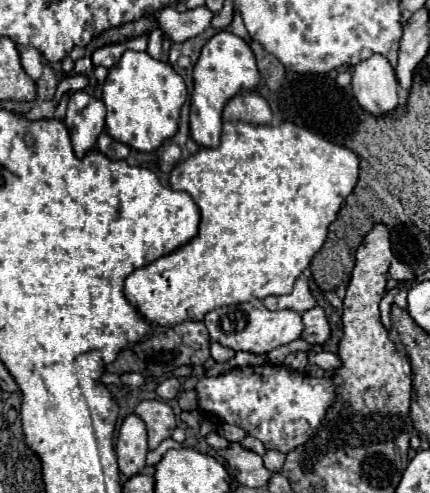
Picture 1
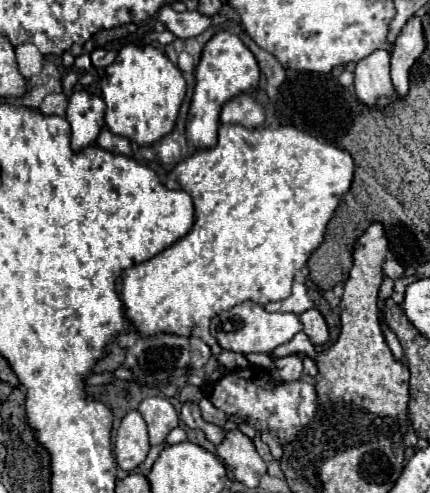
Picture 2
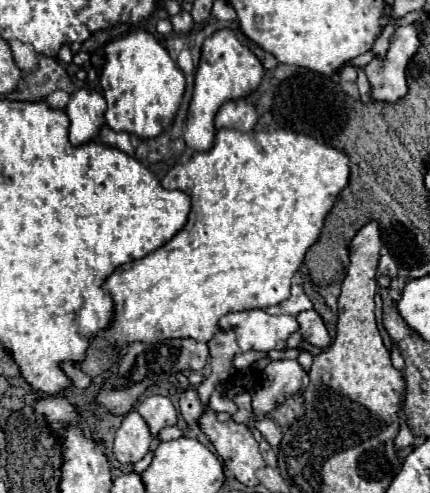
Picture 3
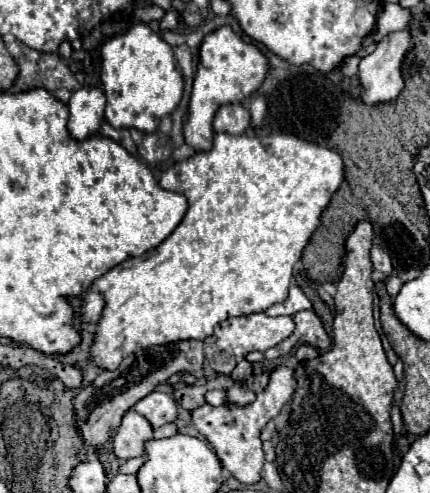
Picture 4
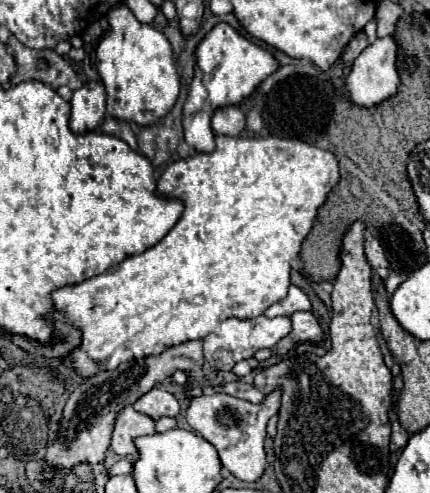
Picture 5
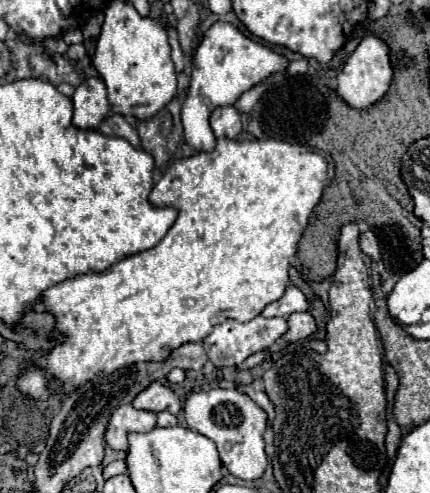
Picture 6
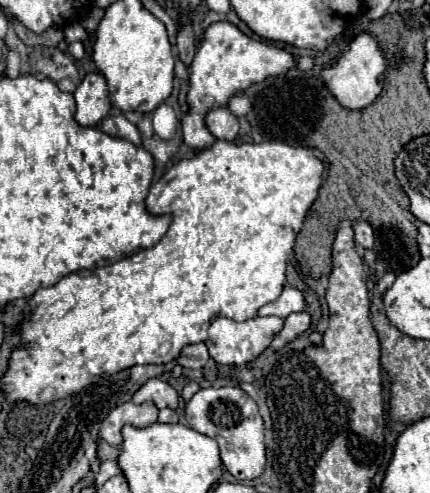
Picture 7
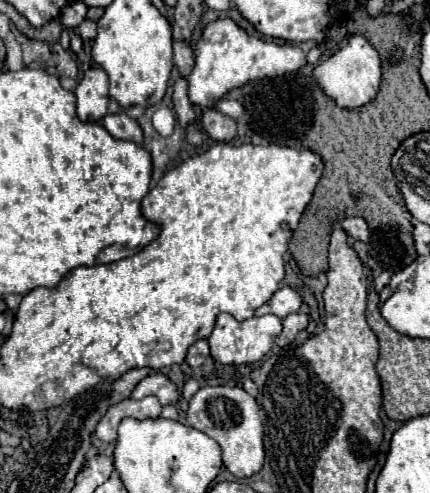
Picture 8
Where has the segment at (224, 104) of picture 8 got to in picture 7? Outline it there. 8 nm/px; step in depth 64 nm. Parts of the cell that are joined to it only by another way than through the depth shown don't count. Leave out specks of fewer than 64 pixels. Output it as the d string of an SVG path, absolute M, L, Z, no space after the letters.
M236 95L227 104L228 109L237 117L245 116L252 109L251 100L243 95Z

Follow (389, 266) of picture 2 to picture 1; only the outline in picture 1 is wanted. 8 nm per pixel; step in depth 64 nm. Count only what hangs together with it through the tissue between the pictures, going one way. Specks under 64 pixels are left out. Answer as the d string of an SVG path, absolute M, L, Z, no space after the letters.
M394 260L390 266L390 278L394 280L414 280L414 270L408 264L402 264L400 260Z

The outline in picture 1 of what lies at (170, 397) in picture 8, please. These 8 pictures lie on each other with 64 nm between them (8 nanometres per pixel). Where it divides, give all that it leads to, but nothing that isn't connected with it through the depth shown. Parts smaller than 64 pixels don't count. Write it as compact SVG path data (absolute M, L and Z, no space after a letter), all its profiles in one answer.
M144 400L134 410L136 416L146 424L148 430L148 448L156 448L162 440L172 436L176 418L172 408L162 400Z

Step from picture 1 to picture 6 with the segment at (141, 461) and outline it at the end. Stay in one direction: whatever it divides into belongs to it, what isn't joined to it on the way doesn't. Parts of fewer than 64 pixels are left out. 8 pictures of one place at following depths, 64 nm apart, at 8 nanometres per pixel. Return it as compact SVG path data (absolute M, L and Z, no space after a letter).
M132 404L116 408L106 430L106 442L112 450L128 452L128 432L150 432L156 428L156 414L136 410Z

